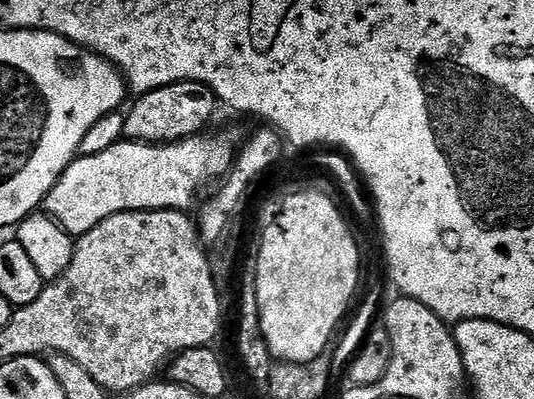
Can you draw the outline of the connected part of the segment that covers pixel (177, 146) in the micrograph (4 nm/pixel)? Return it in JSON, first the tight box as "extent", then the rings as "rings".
{"extent":[44,133,235,236],"rings":[[[200,133],[182,142],[164,144],[122,140],[99,156],[78,156],[45,197],[44,213],[68,234],[80,236],[111,215],[128,210],[192,211],[197,193],[212,178],[224,179],[235,161],[235,145],[225,135],[205,137]]]}

